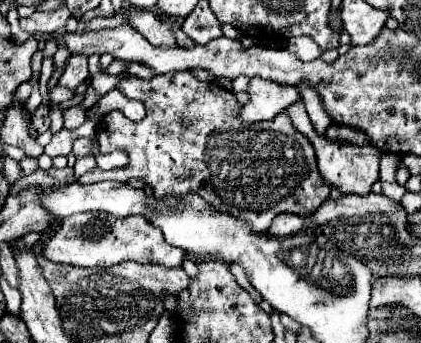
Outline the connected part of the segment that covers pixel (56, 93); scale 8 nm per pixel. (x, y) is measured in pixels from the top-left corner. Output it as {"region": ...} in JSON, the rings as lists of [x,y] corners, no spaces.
{"region":[[[55,85],[55,87],[49,92],[51,102],[65,103],[69,99],[73,99],[73,91],[71,89],[65,89],[61,85]]]}

